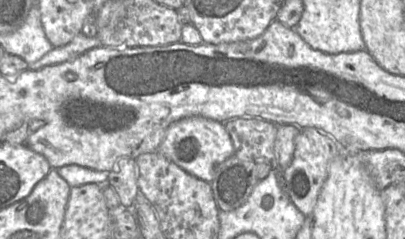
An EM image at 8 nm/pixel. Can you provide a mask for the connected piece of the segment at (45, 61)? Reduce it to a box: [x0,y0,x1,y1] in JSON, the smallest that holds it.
[29,32,102,70]

